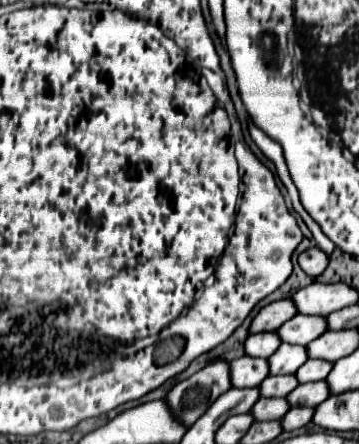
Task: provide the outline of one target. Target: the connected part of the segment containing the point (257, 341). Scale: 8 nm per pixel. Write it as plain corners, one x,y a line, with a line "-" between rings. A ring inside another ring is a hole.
257,333
257,335
249,335
245,341
245,355
249,357
271,357
277,347
281,345
279,337
275,333

